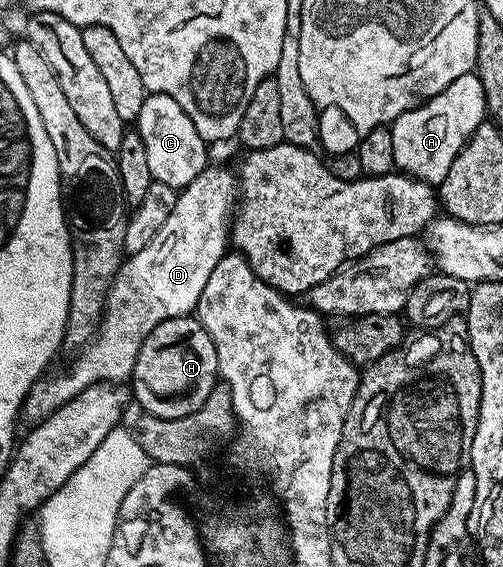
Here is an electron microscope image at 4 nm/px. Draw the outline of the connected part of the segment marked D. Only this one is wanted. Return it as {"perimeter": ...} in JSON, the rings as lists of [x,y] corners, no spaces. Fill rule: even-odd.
{"perimeter":[[[210,163],[204,171],[195,175],[187,187],[178,192],[175,207],[171,207],[171,215],[163,222],[163,227],[155,234],[155,239],[143,247],[143,251],[131,253],[121,262],[121,270],[105,296],[105,315],[101,319],[101,328],[97,330],[93,340],[76,354],[77,357],[66,369],[58,373],[50,372],[43,375],[31,387],[25,397],[24,416],[30,417],[30,422],[44,421],[51,416],[60,405],[65,405],[71,399],[82,393],[87,387],[102,383],[125,383],[133,376],[133,368],[137,362],[139,351],[143,347],[143,339],[159,327],[167,319],[190,316],[199,303],[199,295],[203,295],[203,287],[207,279],[211,279],[211,271],[215,271],[215,263],[223,259],[231,245],[231,222],[235,216],[233,200],[239,197],[239,181],[229,169]]]}

